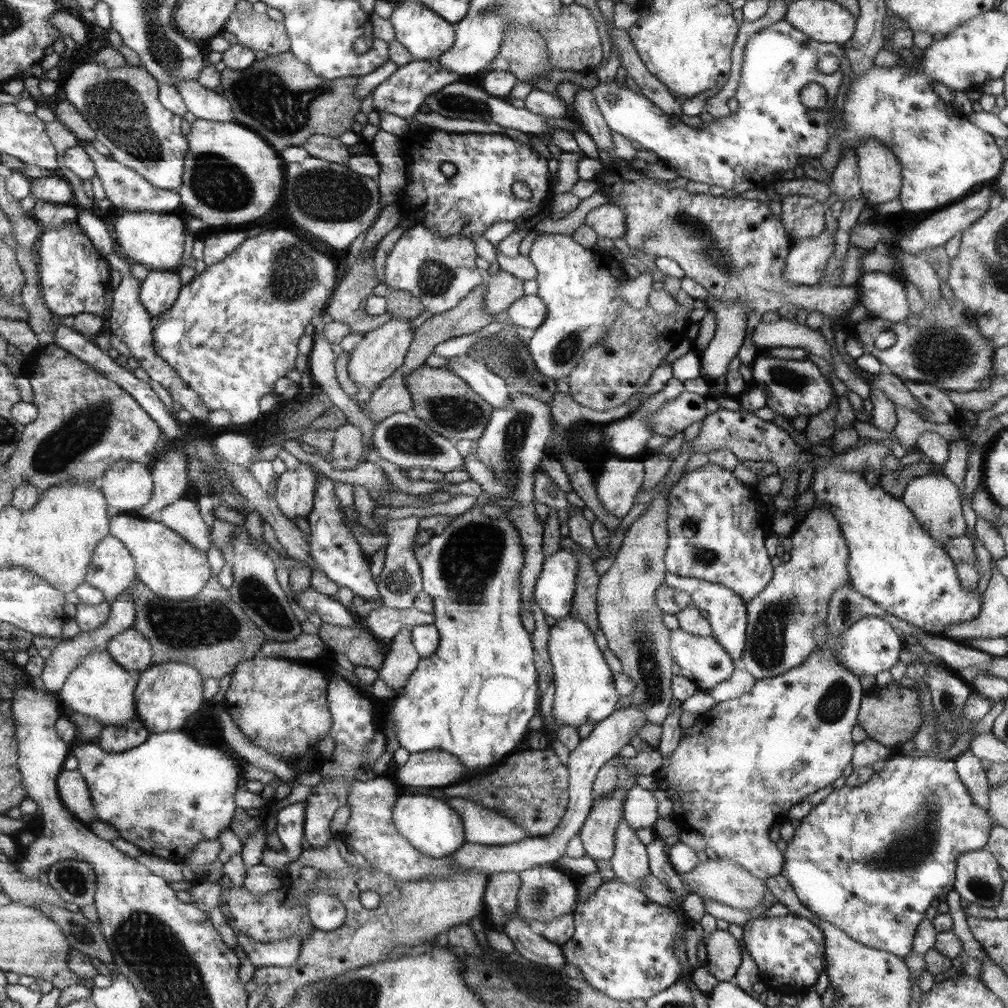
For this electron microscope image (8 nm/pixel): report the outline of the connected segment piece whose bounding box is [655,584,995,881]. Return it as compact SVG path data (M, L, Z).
M847 584L847 586L837 590L829 603L829 614L826 620L828 626L826 643L820 645L819 649L815 649L815 651L808 656L806 662L802 663L799 667L786 671L785 674L773 678L756 680L756 683L752 685L752 688L748 692L741 694L737 699L716 703L706 714L701 714L689 729L685 728L682 730L678 748L676 748L672 754L669 754L669 756L664 756L663 766L655 775L659 789L664 790L666 796L673 802L673 814L671 814L671 818L684 829L694 830L702 834L707 846L710 846L718 857L737 862L740 864L740 868L748 870L754 878L767 881L771 877L776 877L783 872L786 856L784 856L778 847L774 846L774 842L768 838L768 832L770 832L772 825L774 822L778 822L776 818L778 818L780 814L786 814L794 804L800 804L808 794L818 792L818 790L822 790L822 788L826 788L826 786L832 784L836 778L842 776L844 768L850 766L855 750L854 740L852 740L852 734L850 734L850 732L852 732L852 728L856 726L856 716L859 716L858 706L862 706L862 684L860 684L859 676L854 676L854 674L852 674L853 672L849 671L849 668L837 659L837 648L839 648L837 642L839 642L839 636L841 636L845 630L849 629L861 618L867 616L882 617L884 620L890 622L892 626L902 630L902 632L912 634L917 638L919 644L925 648L926 652L930 652L930 654L934 654L935 657L943 660L946 667L954 672L970 666L983 666L983 664L987 664L987 662L991 662L991 660L995 659L994 655L961 645L956 640L948 639L946 636L931 635L930 633L924 632L921 628L910 624L906 620L896 618L896 616L890 614L887 610L882 610L874 601L862 596L851 584Z

